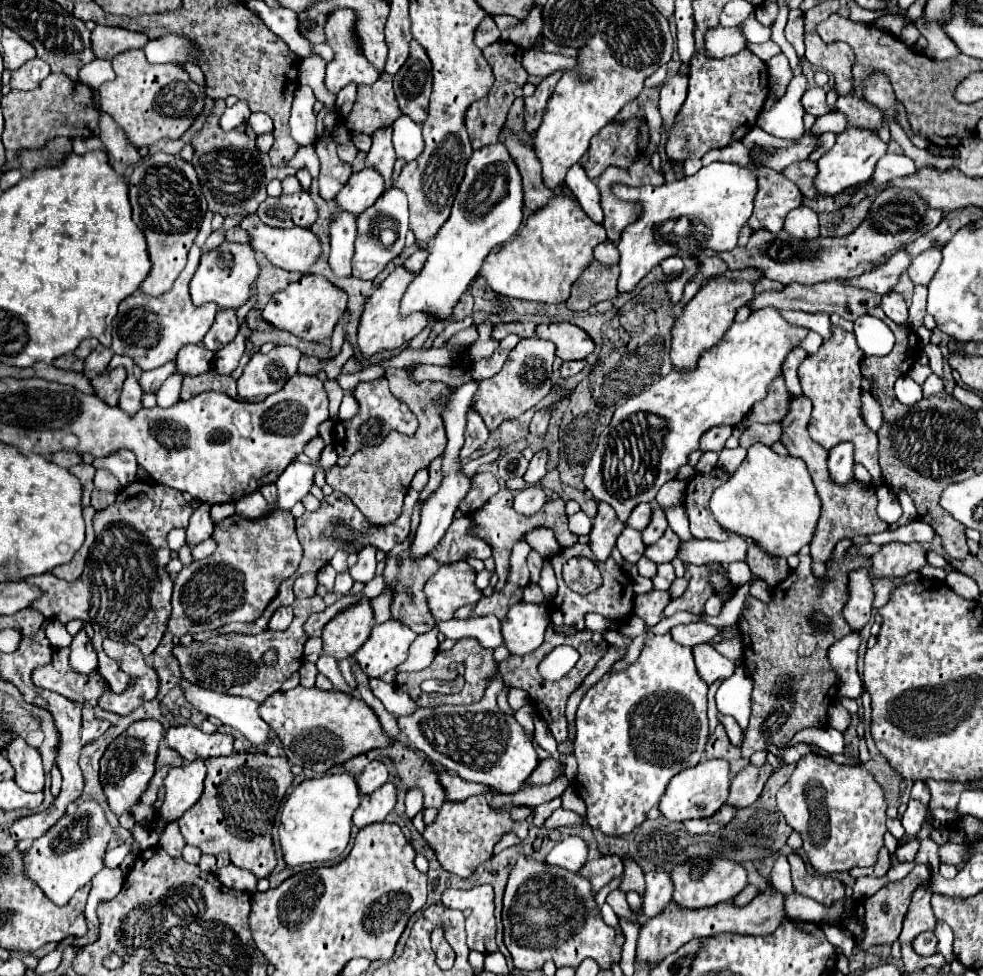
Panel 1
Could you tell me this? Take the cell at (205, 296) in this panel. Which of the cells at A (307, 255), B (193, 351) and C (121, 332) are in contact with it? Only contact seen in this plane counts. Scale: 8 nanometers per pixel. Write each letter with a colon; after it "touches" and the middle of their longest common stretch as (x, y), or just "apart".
A: touches (252, 248)
B: apart
C: touches (189, 291)

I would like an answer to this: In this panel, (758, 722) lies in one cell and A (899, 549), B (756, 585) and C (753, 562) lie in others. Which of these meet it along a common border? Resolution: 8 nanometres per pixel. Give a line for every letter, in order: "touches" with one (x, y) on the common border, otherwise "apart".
A: touches (870, 564)
B: touches (761, 599)
C: touches (782, 580)

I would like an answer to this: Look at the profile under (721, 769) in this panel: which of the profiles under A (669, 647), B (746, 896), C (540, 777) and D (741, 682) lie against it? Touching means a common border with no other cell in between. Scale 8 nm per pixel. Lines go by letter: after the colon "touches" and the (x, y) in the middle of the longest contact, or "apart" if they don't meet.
A: touches (675, 775)
B: apart
C: apart
D: apart

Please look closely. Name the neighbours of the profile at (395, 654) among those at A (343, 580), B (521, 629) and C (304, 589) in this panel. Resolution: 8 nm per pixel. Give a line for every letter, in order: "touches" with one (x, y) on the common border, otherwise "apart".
A: apart
B: apart
C: apart

